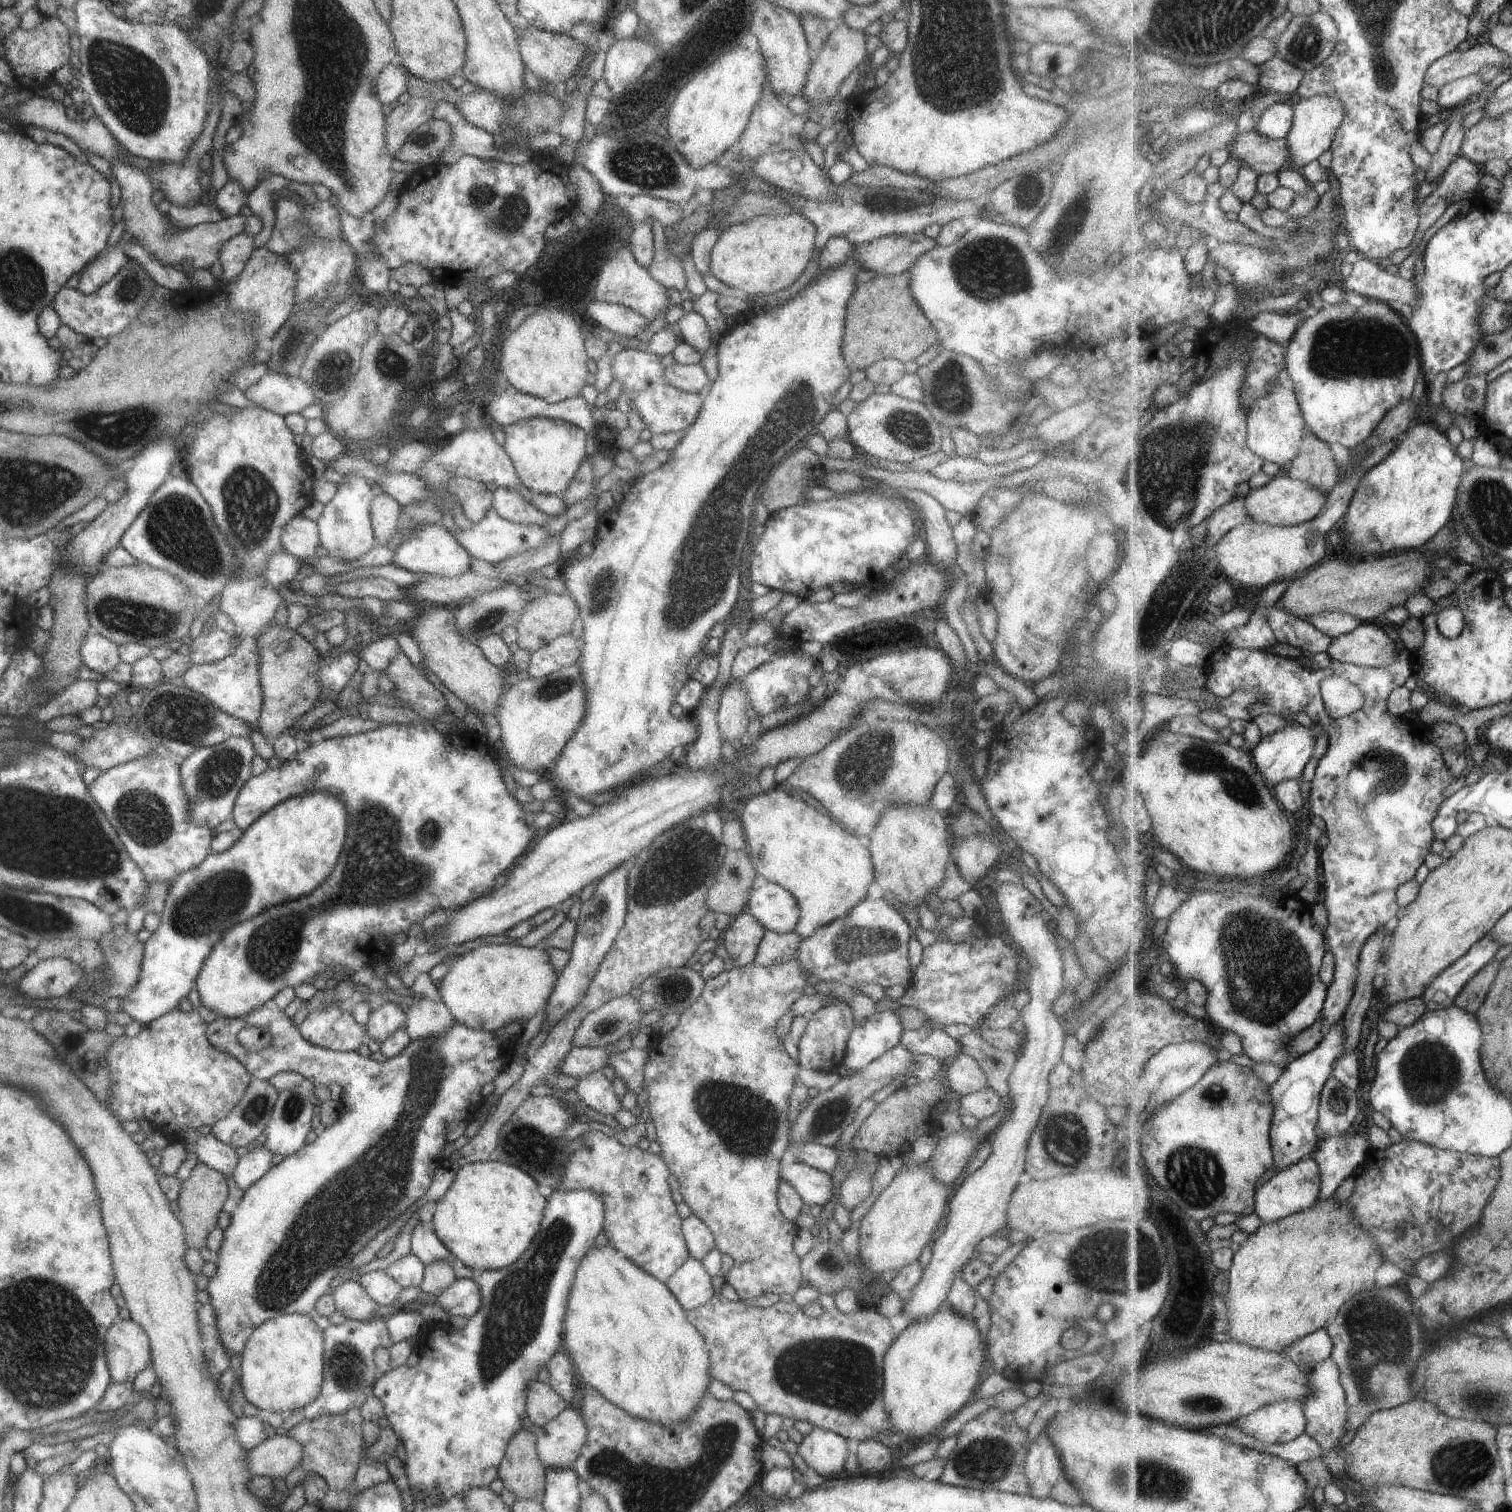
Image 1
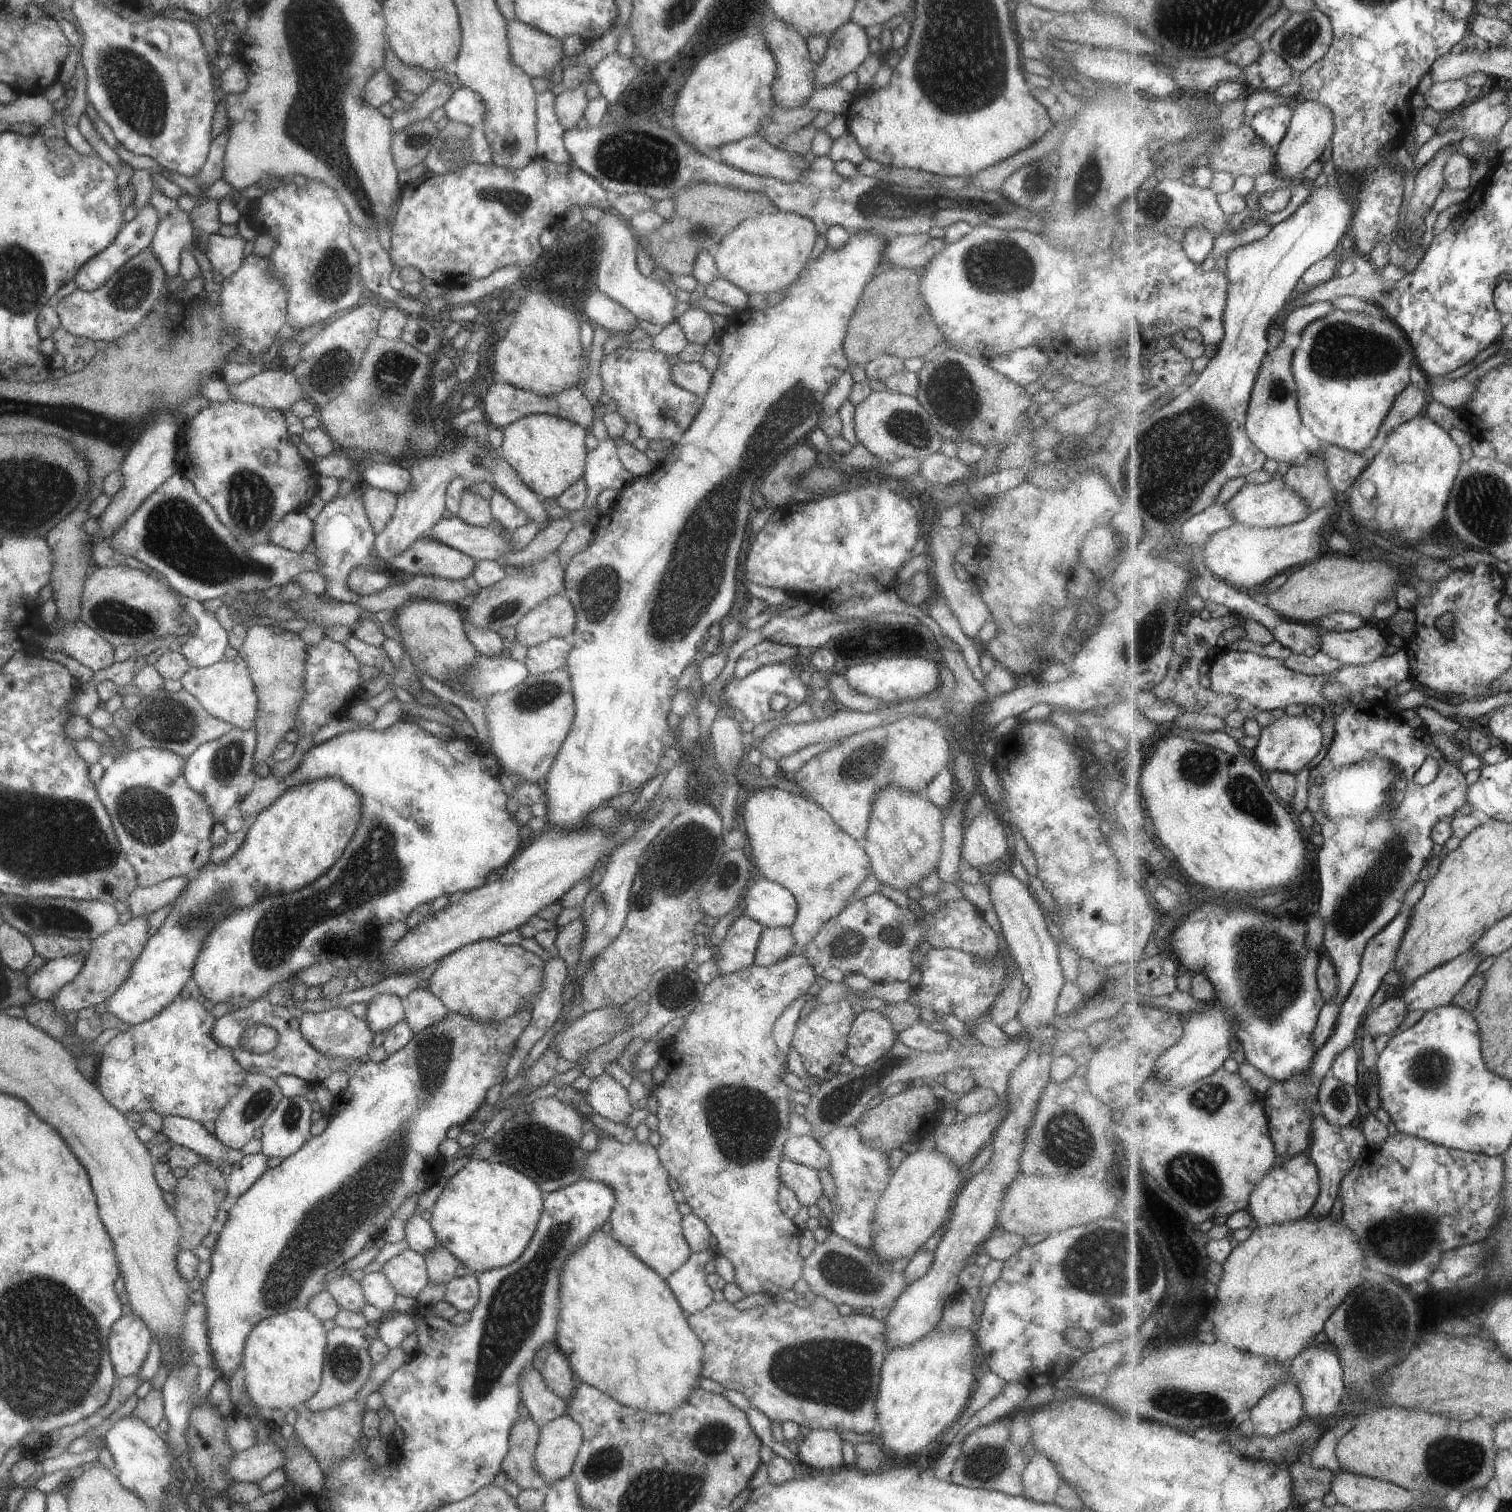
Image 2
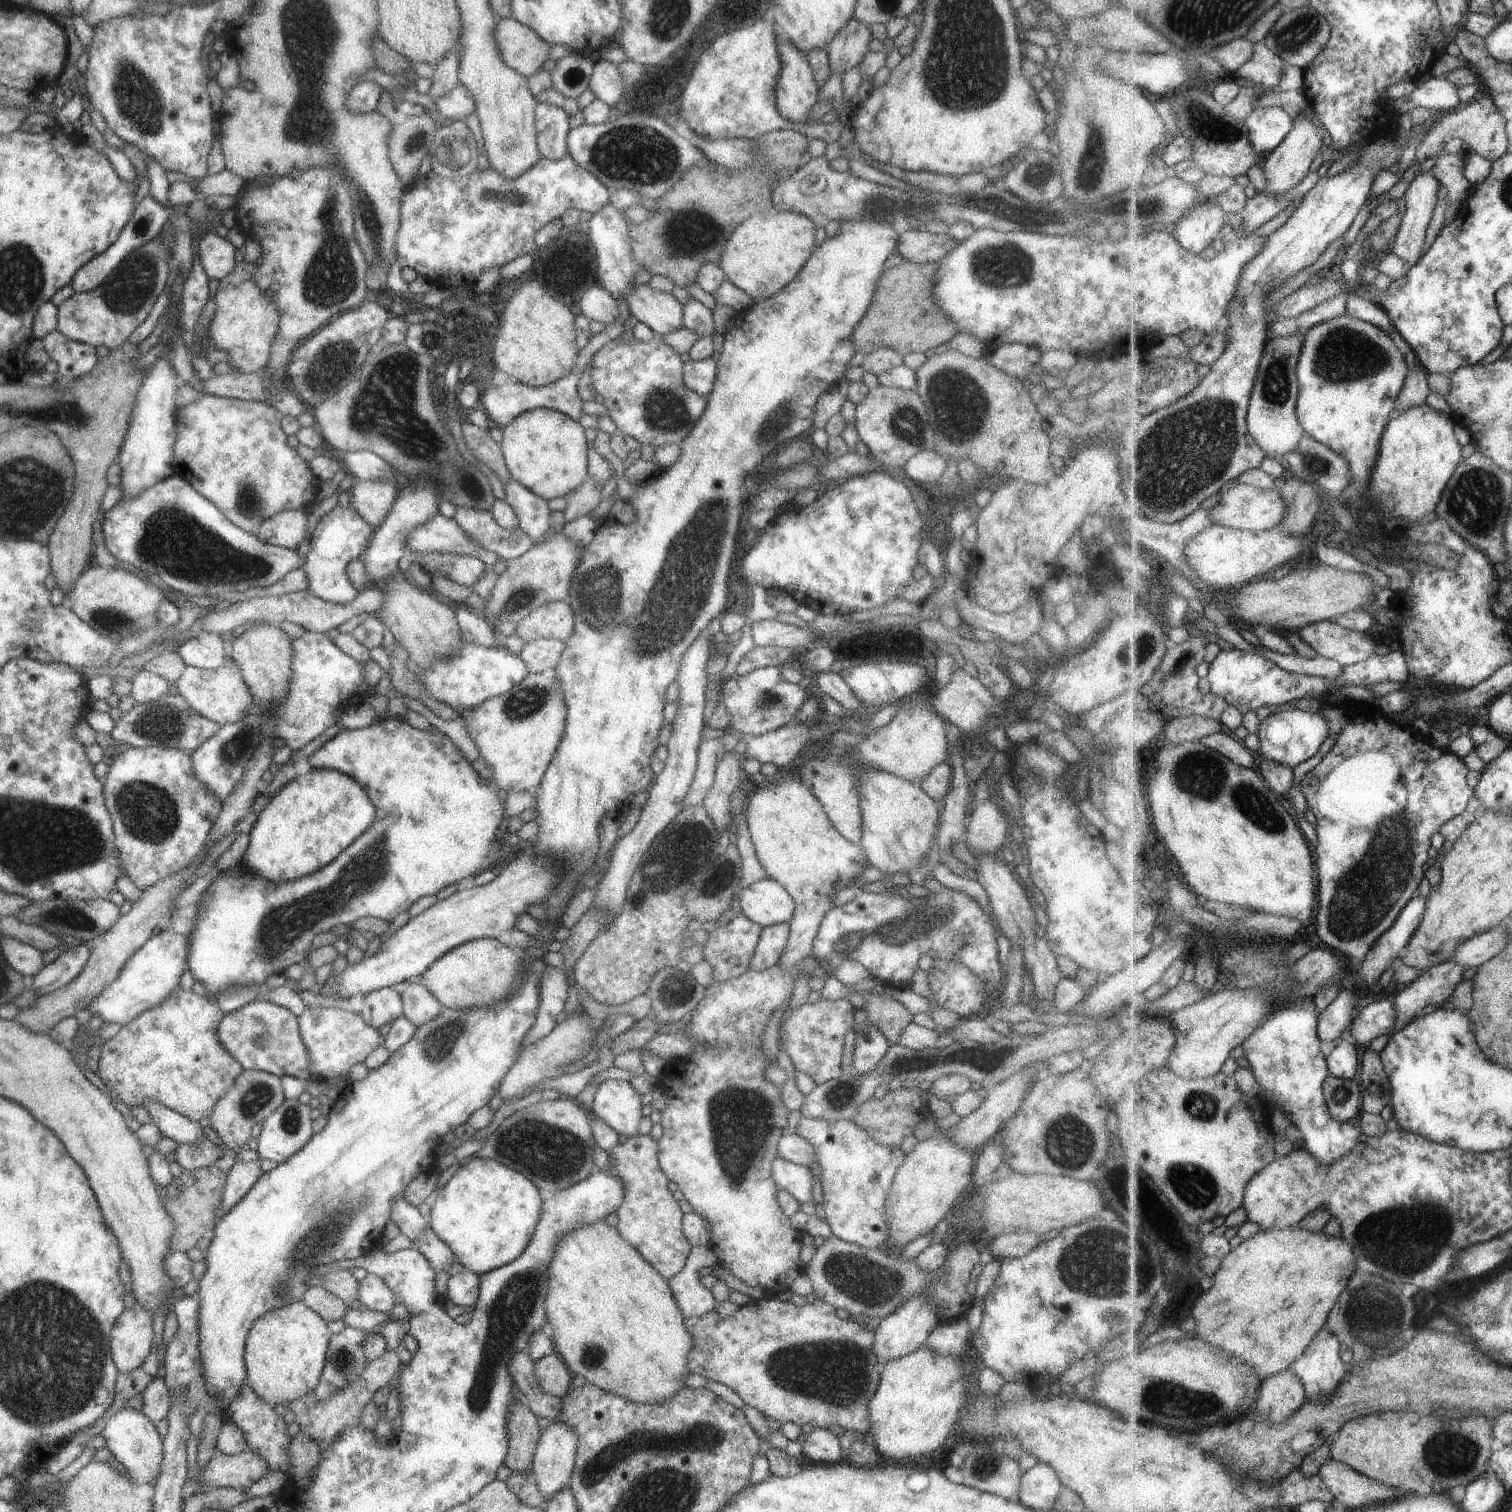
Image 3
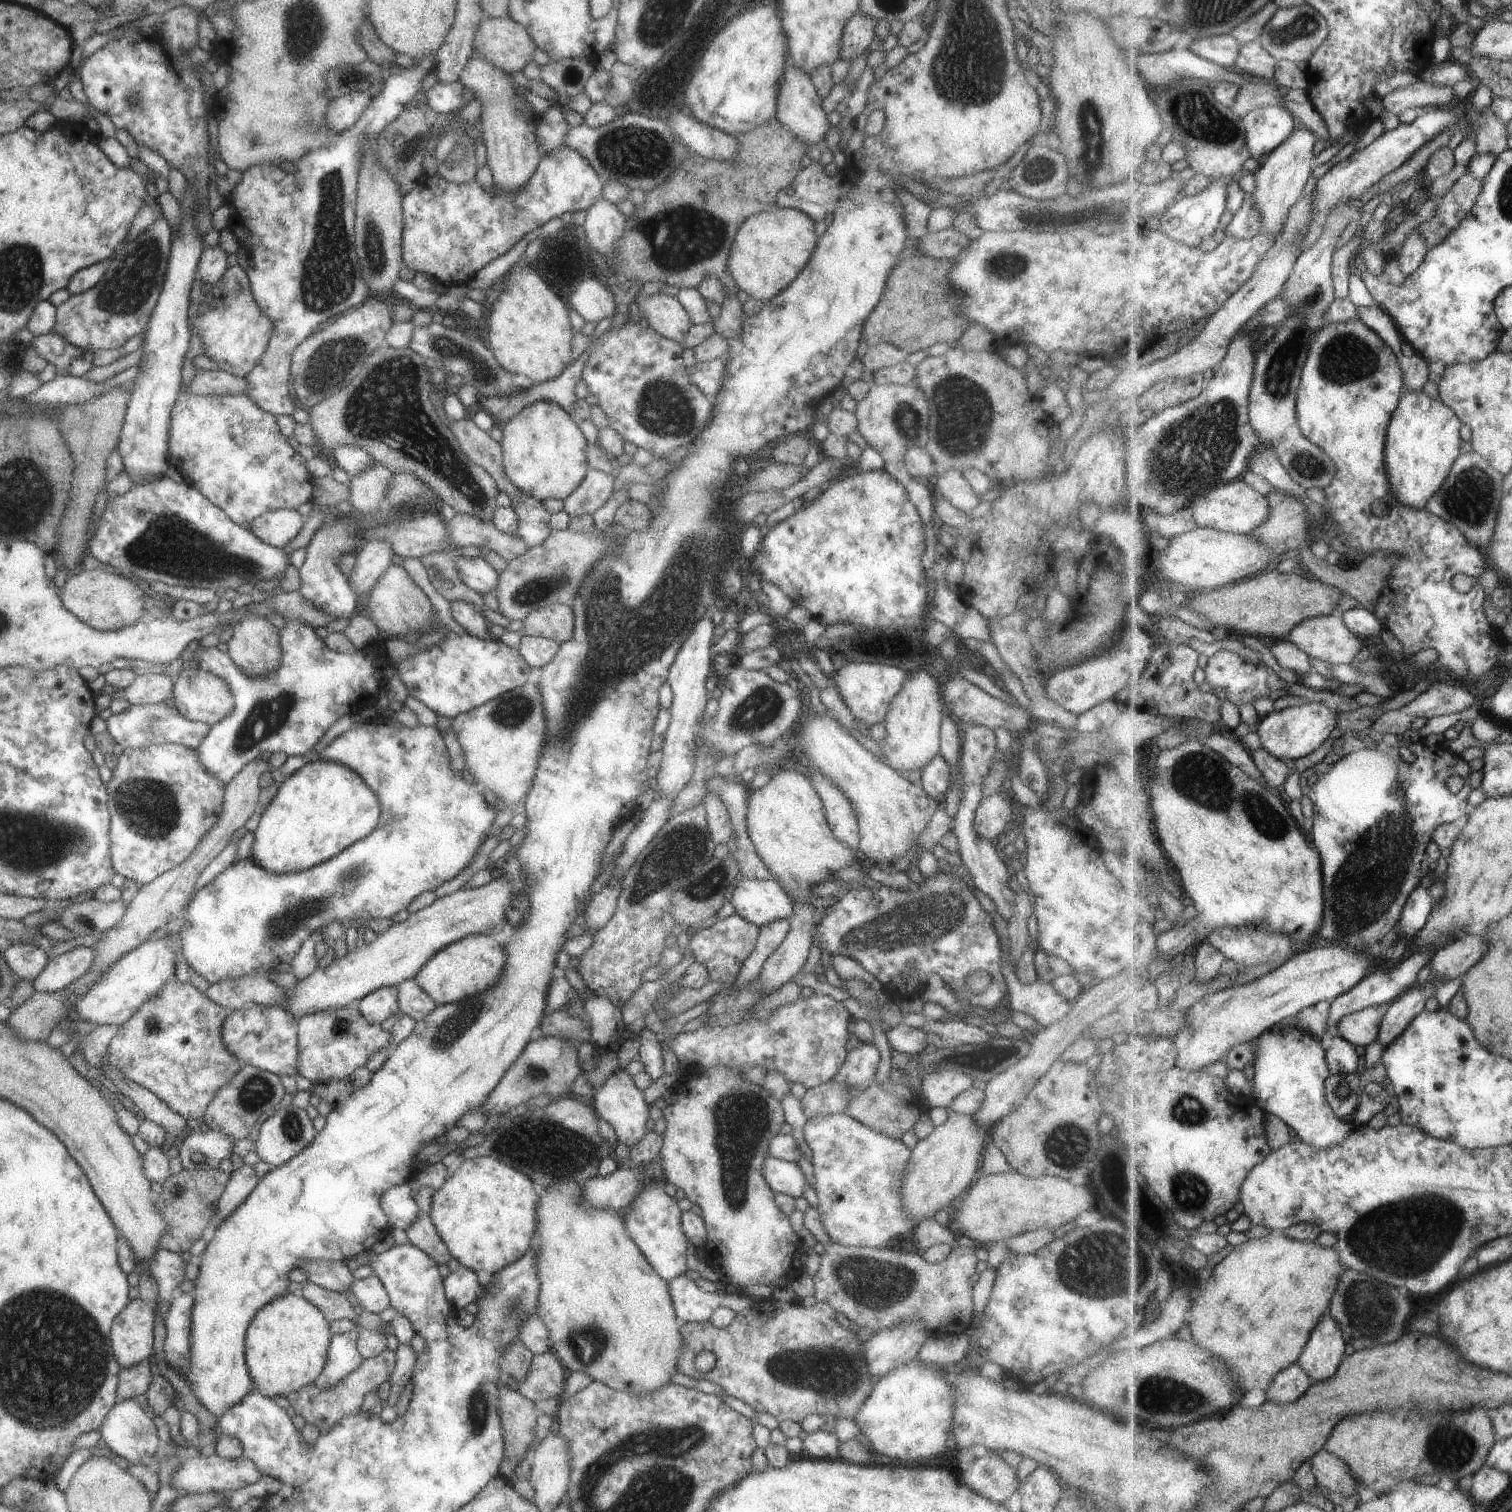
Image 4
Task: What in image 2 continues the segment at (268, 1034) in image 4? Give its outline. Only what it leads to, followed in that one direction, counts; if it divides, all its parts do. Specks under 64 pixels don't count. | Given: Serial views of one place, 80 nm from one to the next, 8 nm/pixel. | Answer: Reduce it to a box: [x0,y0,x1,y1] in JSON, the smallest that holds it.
[201,998,531,1380]

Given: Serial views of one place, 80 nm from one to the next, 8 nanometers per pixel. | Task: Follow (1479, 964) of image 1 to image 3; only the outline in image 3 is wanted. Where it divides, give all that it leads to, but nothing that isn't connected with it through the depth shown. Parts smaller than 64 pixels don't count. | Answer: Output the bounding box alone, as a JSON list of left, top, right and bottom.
[1389,962,1467,1038]

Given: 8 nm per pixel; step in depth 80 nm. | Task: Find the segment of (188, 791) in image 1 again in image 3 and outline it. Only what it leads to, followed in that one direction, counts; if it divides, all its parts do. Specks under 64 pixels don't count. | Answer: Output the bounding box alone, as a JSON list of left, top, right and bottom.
[190,630,372,802]

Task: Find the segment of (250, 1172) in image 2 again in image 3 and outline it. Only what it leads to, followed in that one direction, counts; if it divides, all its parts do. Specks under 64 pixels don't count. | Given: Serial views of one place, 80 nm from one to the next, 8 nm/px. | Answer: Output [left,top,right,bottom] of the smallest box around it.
[219,1155,261,1212]

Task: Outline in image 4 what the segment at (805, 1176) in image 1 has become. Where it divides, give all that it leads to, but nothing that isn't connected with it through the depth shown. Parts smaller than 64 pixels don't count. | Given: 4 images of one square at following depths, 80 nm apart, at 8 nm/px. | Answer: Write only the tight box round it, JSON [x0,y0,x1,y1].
[759,1157,806,1199]

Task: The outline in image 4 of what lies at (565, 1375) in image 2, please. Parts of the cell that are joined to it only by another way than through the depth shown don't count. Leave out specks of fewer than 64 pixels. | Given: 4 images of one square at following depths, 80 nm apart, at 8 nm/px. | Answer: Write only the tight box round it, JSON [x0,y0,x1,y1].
[516,1351,565,1402]

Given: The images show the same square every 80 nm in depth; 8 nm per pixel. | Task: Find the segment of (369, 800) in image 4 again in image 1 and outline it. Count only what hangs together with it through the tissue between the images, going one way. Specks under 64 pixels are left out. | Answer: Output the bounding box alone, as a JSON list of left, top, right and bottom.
[118,790,347,1026]

